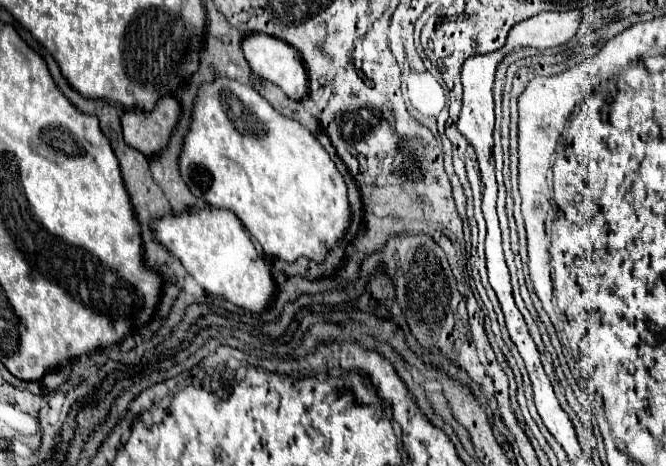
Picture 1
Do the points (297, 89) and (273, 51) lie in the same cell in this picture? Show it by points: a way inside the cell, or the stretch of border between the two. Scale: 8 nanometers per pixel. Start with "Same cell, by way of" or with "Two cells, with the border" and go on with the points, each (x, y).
Same cell, by way of (299, 87)

